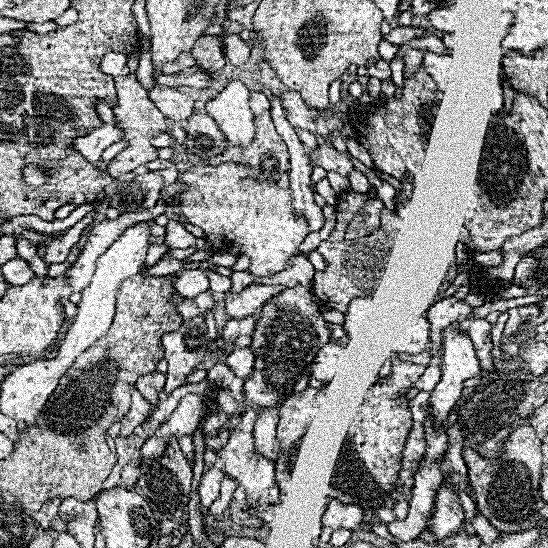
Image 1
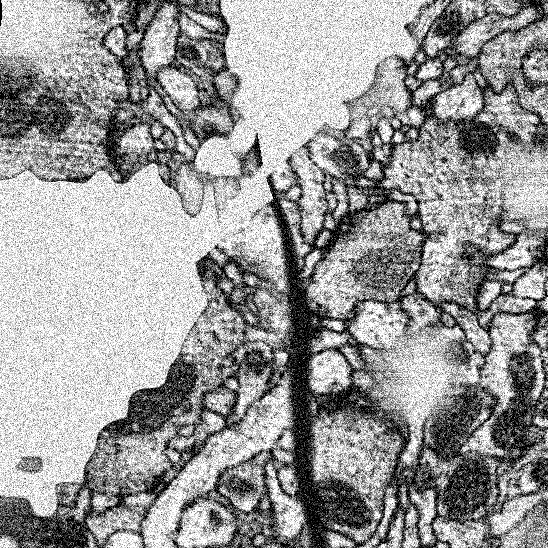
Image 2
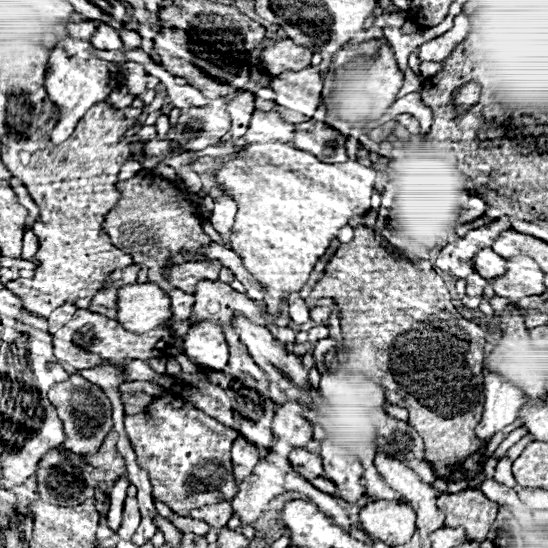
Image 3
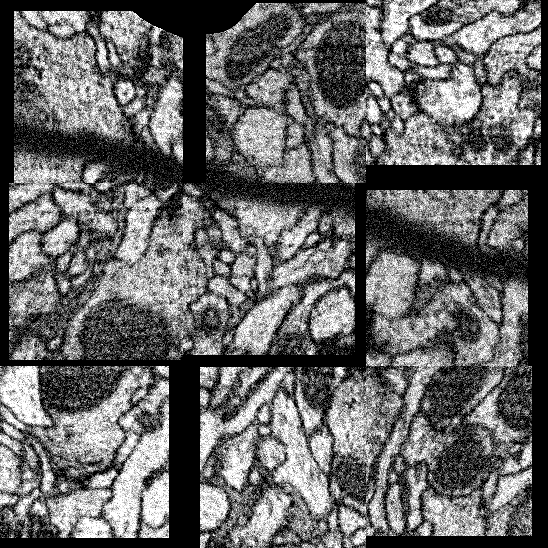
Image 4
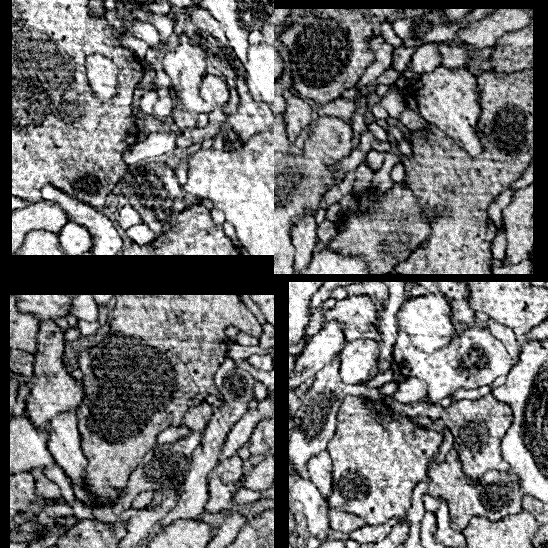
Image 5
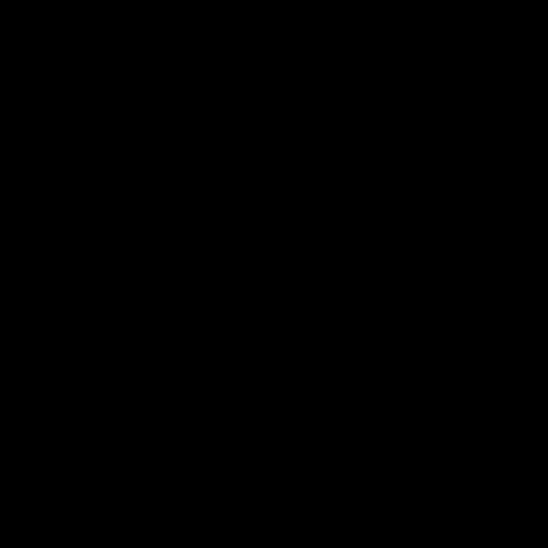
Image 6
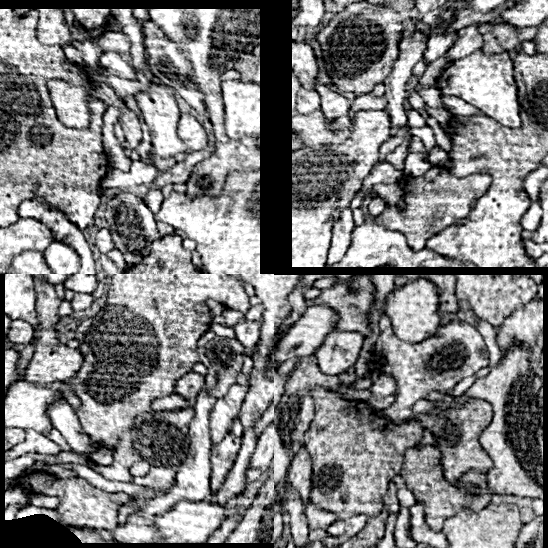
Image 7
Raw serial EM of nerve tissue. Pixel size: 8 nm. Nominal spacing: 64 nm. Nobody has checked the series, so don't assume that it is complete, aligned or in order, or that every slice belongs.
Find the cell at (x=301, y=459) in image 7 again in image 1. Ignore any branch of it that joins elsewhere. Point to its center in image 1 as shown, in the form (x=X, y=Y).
(x=265, y=432)

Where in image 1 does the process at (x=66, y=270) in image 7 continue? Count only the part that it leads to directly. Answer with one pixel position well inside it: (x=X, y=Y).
(x=16, y=271)

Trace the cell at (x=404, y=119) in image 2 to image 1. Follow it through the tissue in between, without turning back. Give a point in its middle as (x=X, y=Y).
(x=383, y=70)

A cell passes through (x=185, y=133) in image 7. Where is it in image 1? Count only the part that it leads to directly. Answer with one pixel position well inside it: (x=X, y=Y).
(x=176, y=106)

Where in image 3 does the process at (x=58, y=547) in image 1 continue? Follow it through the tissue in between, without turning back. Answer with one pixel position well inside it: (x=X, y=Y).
(x=442, y=540)

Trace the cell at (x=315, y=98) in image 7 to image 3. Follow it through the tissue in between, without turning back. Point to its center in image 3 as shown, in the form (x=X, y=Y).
(x=264, y=98)

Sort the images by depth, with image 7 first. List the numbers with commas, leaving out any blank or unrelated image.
7, 5, 3, 4, 2, 1

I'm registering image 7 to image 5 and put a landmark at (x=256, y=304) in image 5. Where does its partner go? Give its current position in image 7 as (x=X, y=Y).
(x=244, y=278)

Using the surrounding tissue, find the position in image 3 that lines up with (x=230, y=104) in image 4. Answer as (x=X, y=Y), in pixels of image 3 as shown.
(x=329, y=64)

